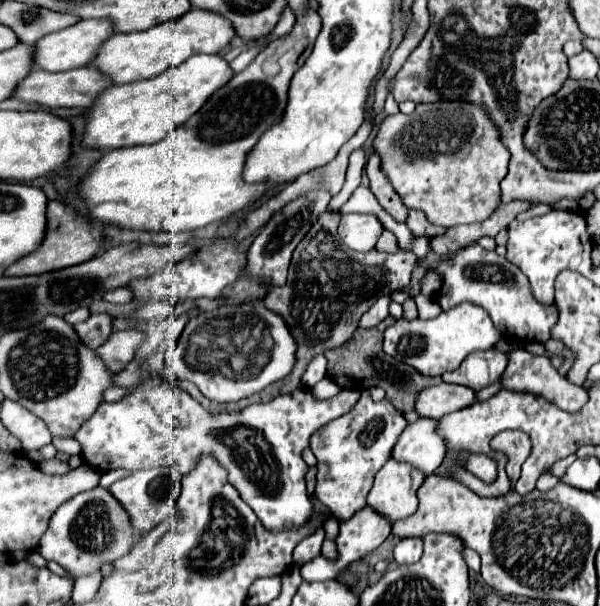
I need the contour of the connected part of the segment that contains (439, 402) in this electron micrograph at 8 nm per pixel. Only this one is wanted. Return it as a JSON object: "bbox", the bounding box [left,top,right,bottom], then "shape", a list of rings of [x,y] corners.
{"bbox":[416,383,474,419],"shape":[[[440,383],[428,389],[422,389],[416,397],[416,413],[420,417],[430,417],[430,419],[440,419],[452,411],[464,409],[472,405],[474,391],[466,389],[464,385],[450,385],[450,383]]]}

